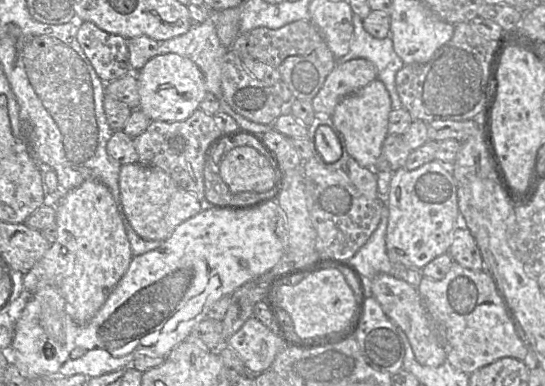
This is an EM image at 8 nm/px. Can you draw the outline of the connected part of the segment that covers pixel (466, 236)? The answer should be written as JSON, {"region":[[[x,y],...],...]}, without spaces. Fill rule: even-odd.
{"region":[[[458,228],[455,230],[454,239],[448,254],[454,262],[464,268],[473,271],[484,270],[484,262],[479,247],[467,228]]]}

